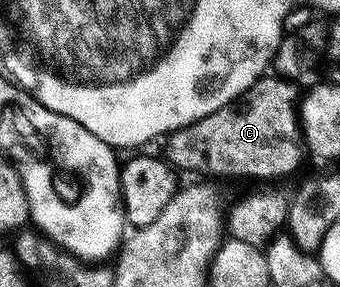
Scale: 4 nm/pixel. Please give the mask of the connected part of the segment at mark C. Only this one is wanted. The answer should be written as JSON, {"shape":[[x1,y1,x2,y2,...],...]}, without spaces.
{"shape":[[279,77,268,78,257,79,252,88,244,92,234,105,203,115,200,119,193,119,184,127,169,130,162,143,163,158,188,177,235,175,242,172,243,167,256,171,259,167,269,169,296,164,302,157,302,149,298,144,298,94,296,95,295,89,292,88,295,86,289,80]]}

